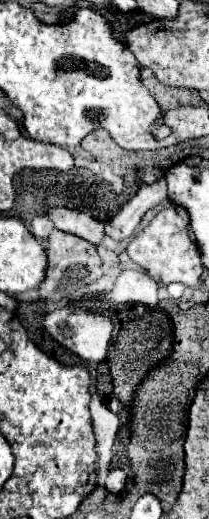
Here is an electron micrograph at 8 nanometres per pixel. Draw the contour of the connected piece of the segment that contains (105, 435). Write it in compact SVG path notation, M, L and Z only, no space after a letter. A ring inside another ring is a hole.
M99 396L91 398L89 408L91 408L91 418L93 418L95 438L97 438L97 484L103 486L109 472L111 446L119 428L119 418L101 402Z

